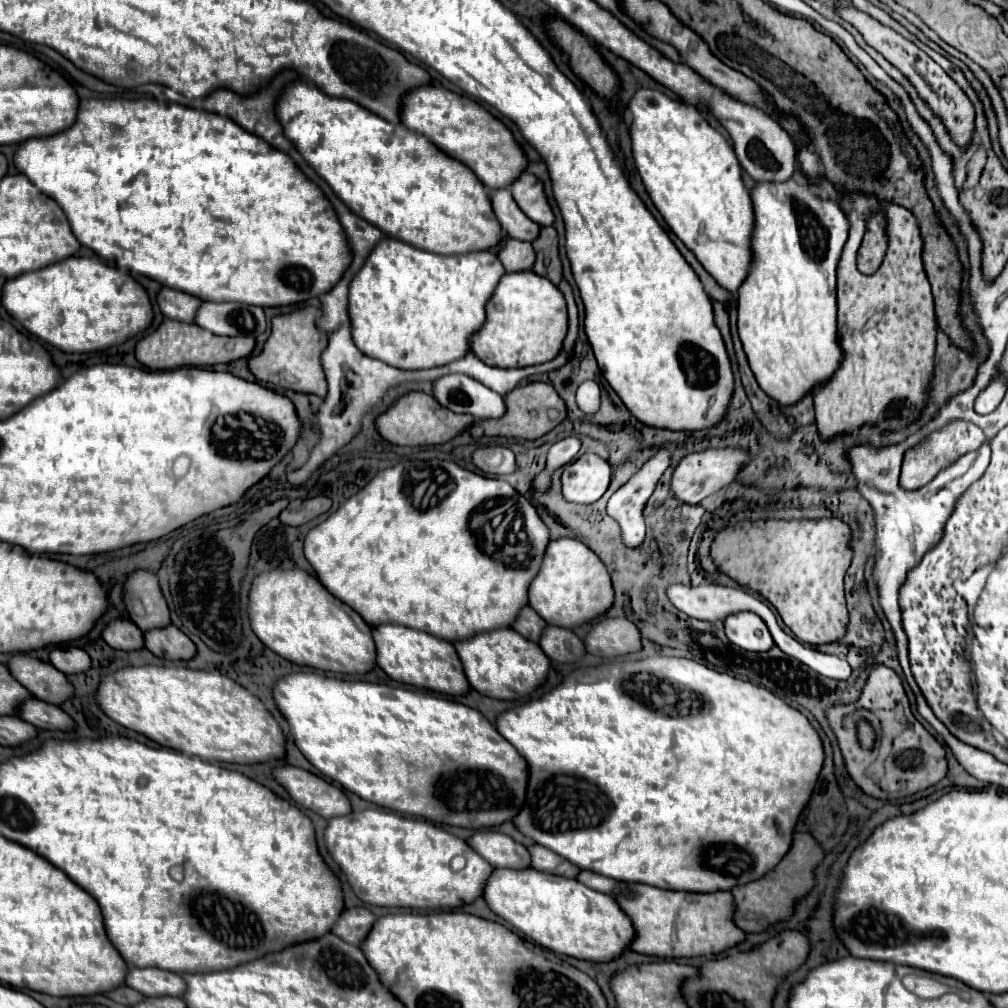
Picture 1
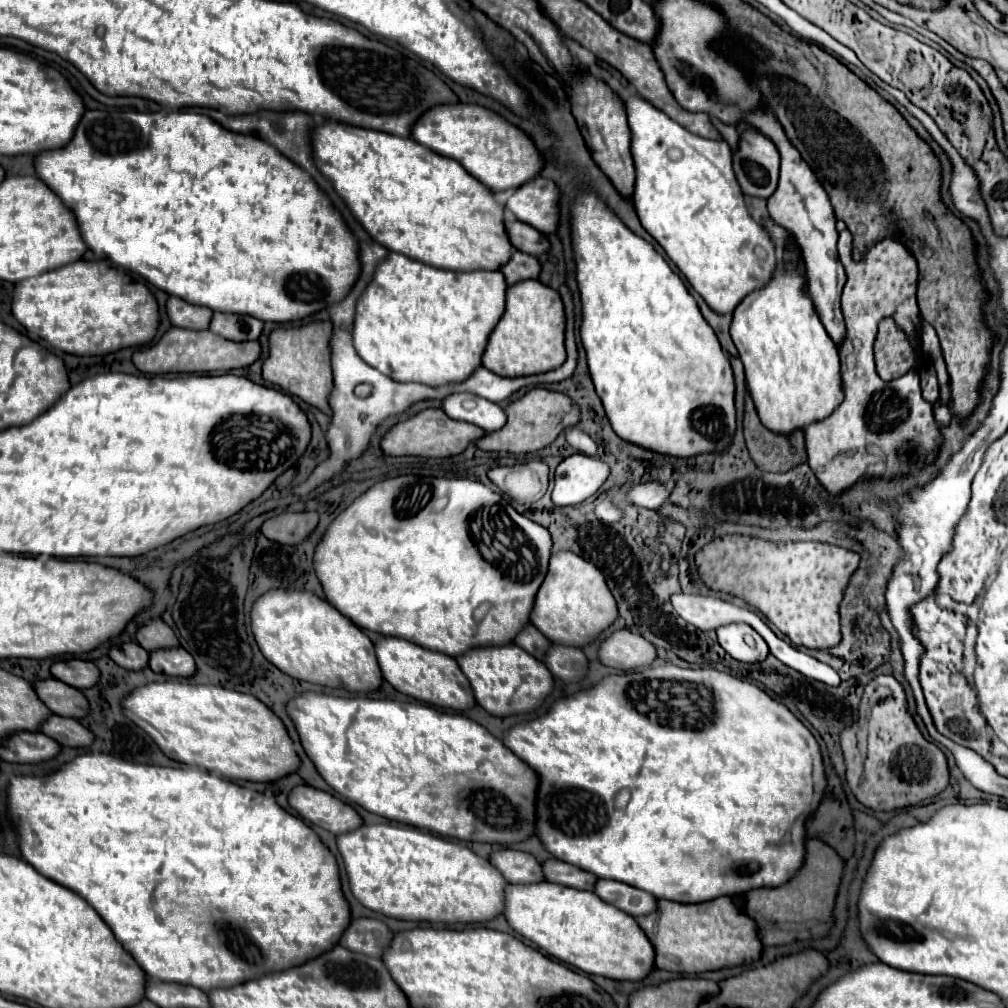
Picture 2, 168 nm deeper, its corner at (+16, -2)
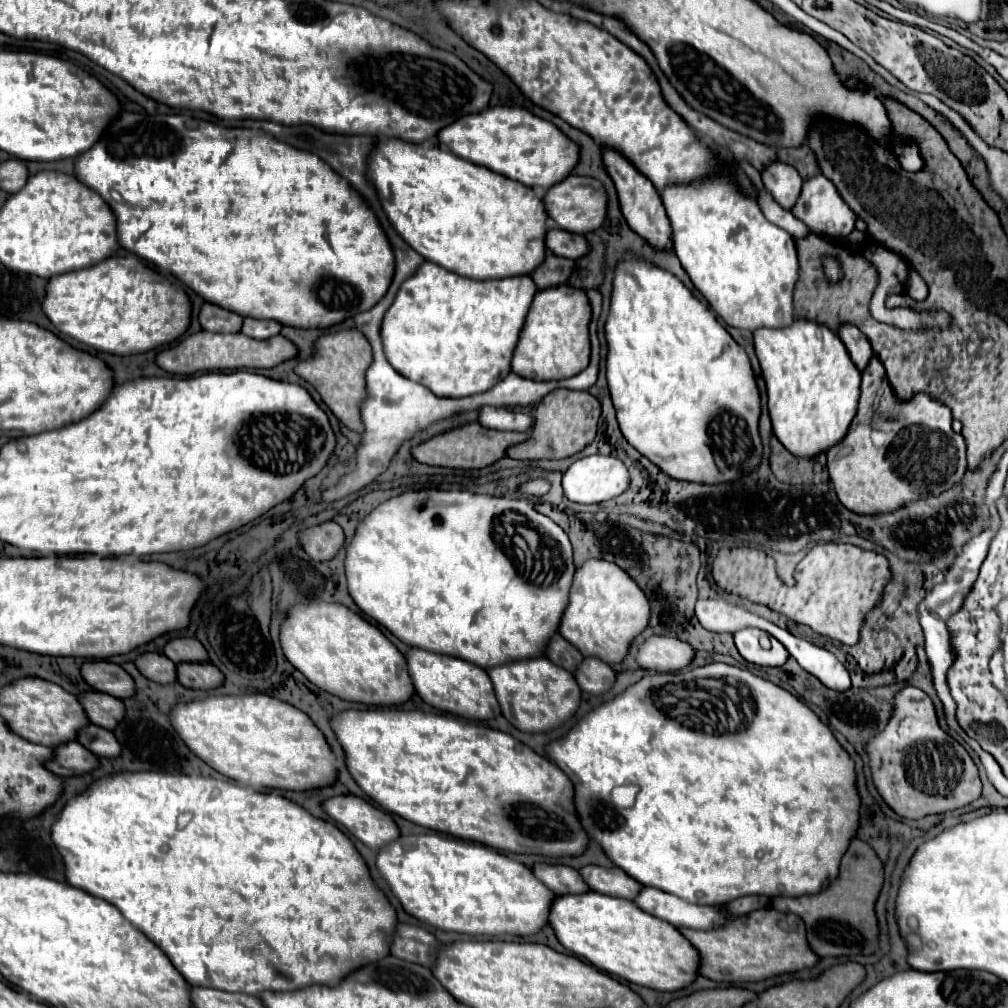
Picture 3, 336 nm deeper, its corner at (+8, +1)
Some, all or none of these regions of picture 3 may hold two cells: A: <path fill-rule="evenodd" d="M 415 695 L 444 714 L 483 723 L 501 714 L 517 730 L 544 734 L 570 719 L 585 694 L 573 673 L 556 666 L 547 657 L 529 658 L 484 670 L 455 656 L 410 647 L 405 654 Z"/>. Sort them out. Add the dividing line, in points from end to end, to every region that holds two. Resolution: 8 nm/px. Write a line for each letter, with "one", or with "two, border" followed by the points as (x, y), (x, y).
A: two, border (487, 671), (494, 692), (501, 713)

